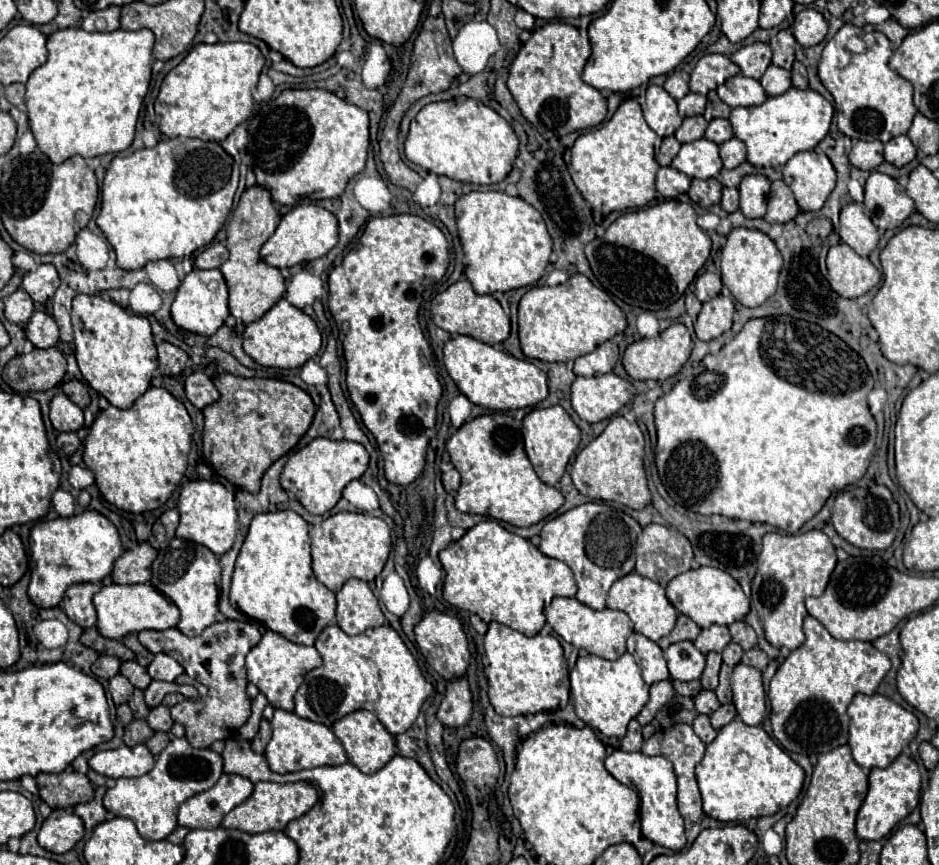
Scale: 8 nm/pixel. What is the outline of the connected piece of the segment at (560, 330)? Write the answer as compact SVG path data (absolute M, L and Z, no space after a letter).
M574 274L568 282L558 286L530 288L518 306L520 346L528 358L546 362L568 362L592 352L598 344L624 332L624 312L586 276Z

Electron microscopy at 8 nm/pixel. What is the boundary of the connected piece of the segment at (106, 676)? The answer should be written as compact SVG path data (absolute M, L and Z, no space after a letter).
M100 654L98 660L92 664L92 674L100 680L110 680L112 676L116 676L120 672L120 660L116 656L108 656L108 654Z

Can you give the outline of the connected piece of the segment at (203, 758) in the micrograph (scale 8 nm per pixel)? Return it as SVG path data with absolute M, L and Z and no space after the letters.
M174 738L158 756L152 772L144 774L144 776L138 776L138 778L118 778L116 780L116 786L114 788L108 788L108 792L104 794L104 808L108 812L112 812L114 816L130 818L140 836L144 840L164 840L176 826L178 826L178 806L180 802L188 800L190 796L198 794L198 792L204 792L208 788L212 788L218 778L222 776L222 758L220 754L204 748L204 750L198 750L198 748L192 748L186 738Z

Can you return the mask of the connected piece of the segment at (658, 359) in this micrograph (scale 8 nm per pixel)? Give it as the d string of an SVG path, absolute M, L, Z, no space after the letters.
M672 324L670 328L666 328L664 332L660 332L654 338L642 338L632 342L622 358L622 364L628 372L630 378L634 380L666 380L670 376L674 376L690 358L692 352L692 337L688 328L684 324Z

